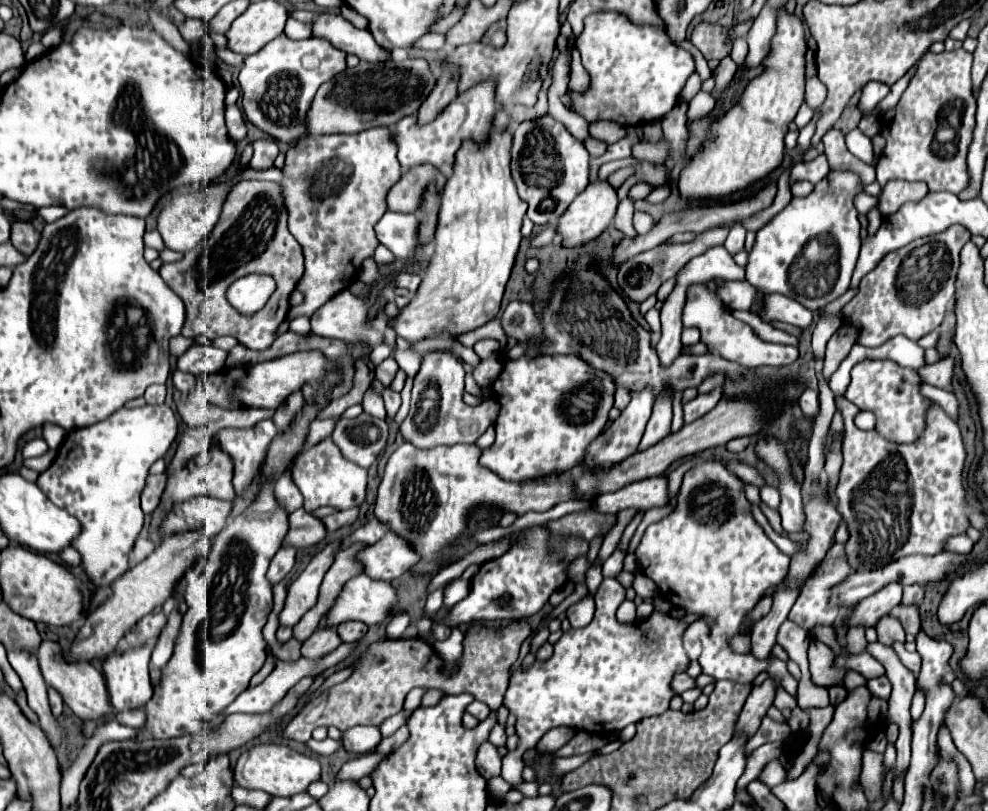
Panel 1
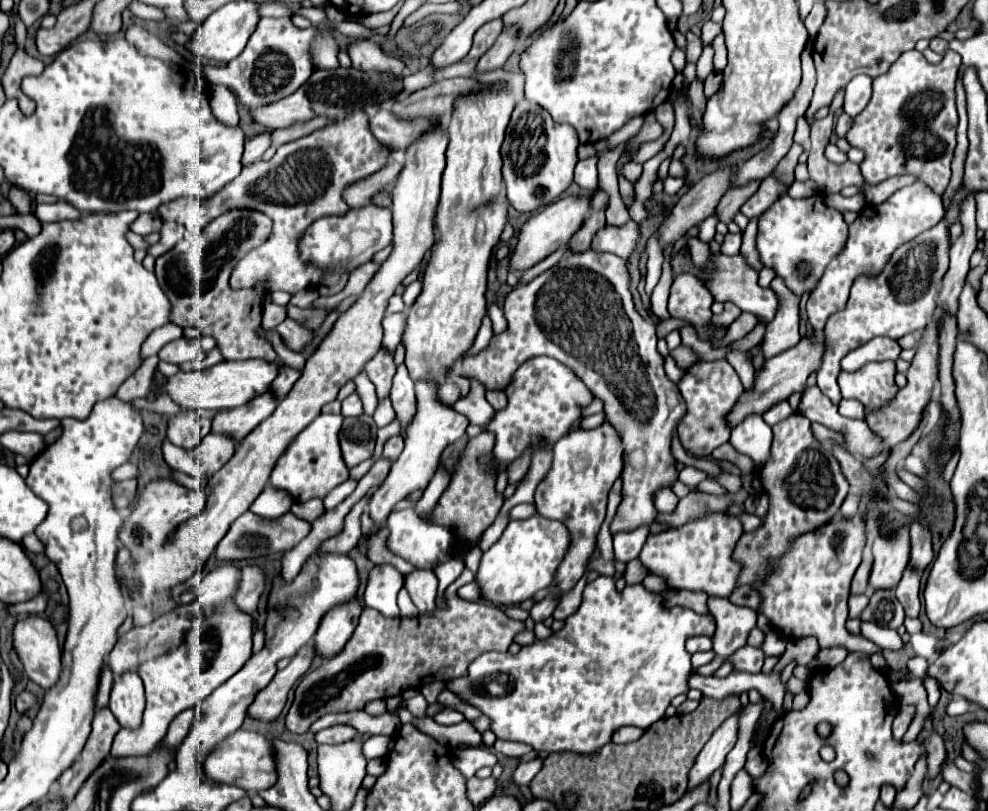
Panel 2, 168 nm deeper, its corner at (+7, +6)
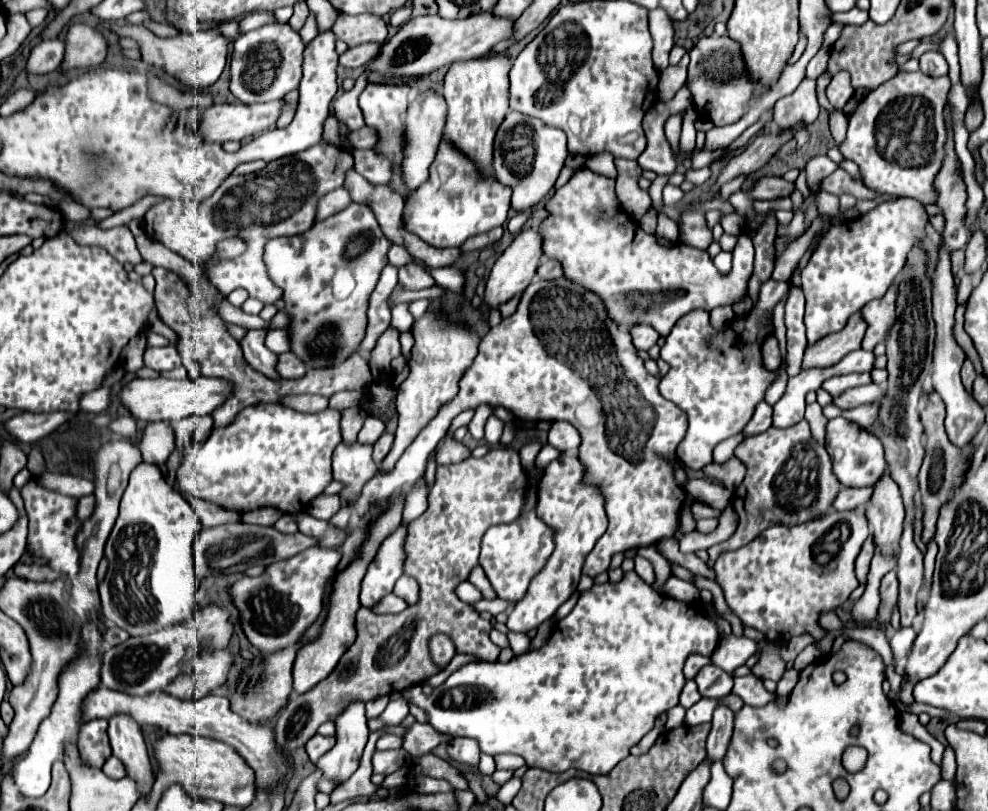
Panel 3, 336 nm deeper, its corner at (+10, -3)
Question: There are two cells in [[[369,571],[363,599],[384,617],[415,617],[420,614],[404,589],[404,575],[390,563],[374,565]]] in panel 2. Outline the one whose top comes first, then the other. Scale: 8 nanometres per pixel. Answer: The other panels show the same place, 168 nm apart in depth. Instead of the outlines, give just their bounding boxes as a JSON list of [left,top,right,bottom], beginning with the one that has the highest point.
[[363,563,404,617],[397,588,420,618]]

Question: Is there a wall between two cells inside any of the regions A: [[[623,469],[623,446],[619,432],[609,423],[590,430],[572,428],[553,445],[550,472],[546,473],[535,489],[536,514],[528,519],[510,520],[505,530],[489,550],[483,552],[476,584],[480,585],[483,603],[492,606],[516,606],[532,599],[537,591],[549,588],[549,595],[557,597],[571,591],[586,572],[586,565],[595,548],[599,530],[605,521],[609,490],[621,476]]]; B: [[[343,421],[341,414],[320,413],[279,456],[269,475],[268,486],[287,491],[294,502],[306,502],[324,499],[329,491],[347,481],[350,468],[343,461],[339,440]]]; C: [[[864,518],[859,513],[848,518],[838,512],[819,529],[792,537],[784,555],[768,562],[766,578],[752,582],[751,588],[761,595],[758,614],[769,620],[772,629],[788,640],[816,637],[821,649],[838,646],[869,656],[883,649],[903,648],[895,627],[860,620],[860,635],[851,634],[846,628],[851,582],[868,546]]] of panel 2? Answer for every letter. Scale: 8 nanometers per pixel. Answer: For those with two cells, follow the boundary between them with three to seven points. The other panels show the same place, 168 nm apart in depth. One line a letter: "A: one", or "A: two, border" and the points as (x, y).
A: two, border (536, 514), (557, 520), (567, 529), (569, 538), (549, 587)
B: one
C: two, border (860, 635), (868, 638), (880, 649)

